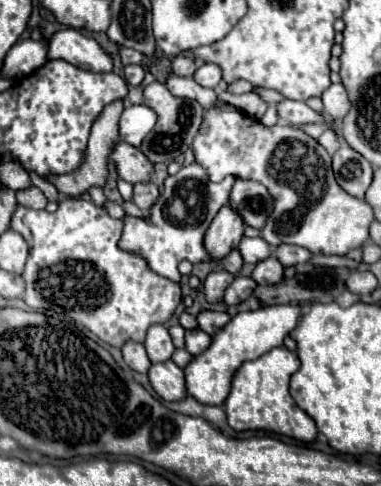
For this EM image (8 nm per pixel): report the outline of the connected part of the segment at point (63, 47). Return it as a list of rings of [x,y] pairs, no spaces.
[[[63,29],[49,39],[49,59],[65,59],[93,73],[113,71],[111,55],[93,37],[81,35],[77,29]]]

